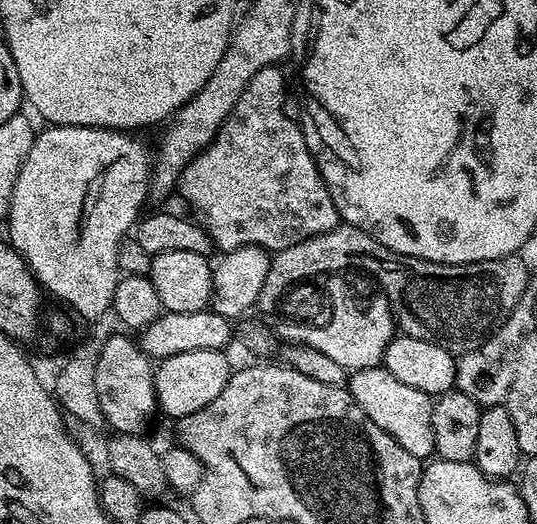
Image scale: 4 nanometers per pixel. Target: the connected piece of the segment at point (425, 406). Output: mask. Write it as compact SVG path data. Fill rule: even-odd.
M383 365L371 366L365 370L354 370L348 375L346 388L354 396L354 400L406 452L412 456L418 456L421 460L428 460L435 455L436 445L434 444L434 420L432 419L433 399L422 393L418 388L410 388L402 384L402 380L390 376L390 372L384 369Z

